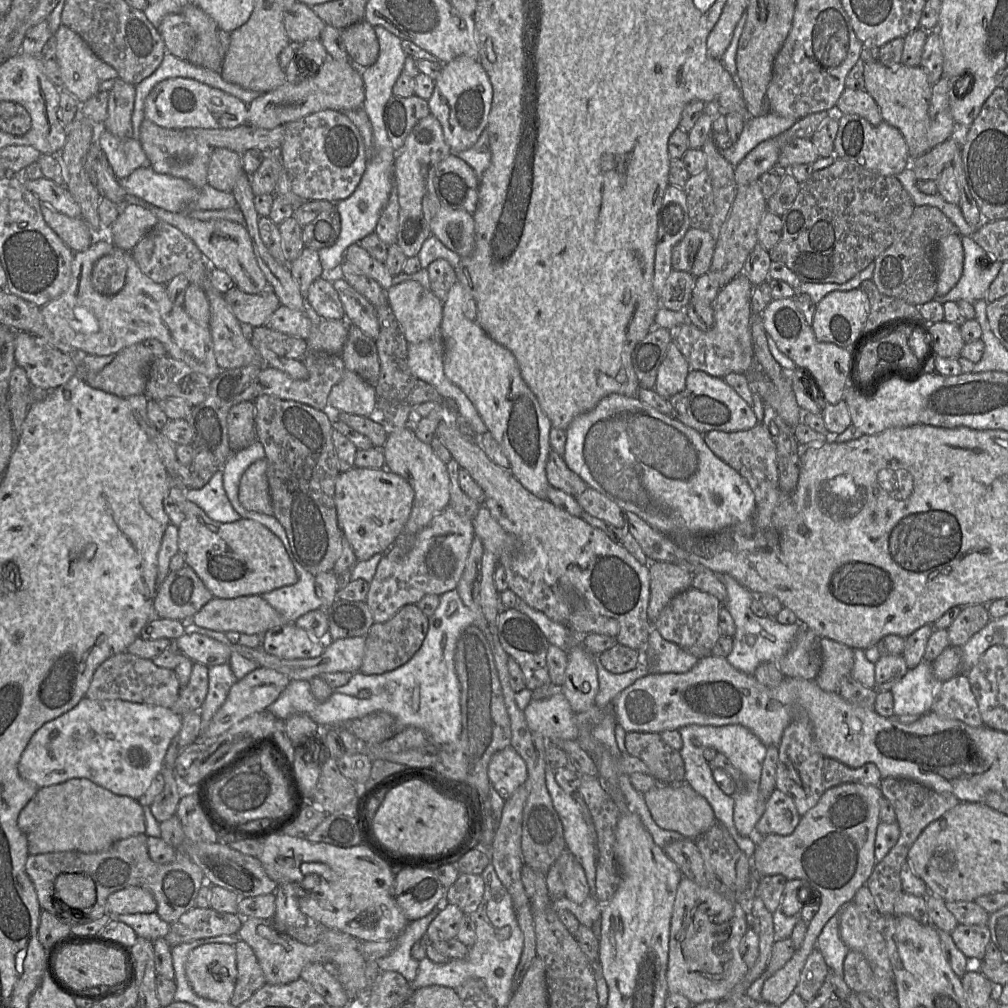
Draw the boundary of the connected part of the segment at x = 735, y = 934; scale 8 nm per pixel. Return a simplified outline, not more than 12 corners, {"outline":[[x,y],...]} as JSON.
{"outline":[[683,877],[669,994],[723,1000],[749,970],[750,916]]}

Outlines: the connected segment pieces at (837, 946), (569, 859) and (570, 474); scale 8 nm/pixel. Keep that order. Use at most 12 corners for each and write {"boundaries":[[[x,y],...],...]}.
{"boundaries":[[[840,911],[816,942],[830,971],[843,977],[850,949],[839,931]],[[566,848],[553,865],[565,896],[577,904],[590,896],[581,864]],[[554,450],[546,463],[549,484],[574,497],[587,483]]]}

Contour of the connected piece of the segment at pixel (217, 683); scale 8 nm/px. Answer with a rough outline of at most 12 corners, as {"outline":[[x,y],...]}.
{"outline":[[229,663],[208,667],[202,730],[238,680]]}

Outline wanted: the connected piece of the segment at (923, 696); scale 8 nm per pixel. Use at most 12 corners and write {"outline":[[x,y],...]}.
{"outline":[[922,660],[890,689],[895,718],[931,712],[938,686]]}

